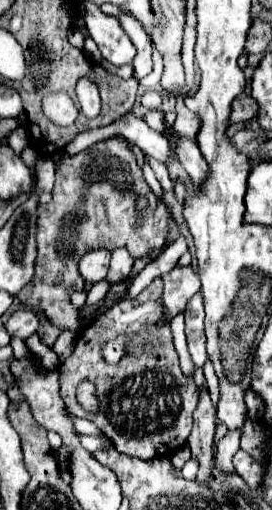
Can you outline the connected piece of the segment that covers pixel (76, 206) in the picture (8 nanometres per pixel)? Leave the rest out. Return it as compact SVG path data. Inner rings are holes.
M109 139L91 145L83 153L71 157L63 155L61 163L55 171L55 187L53 187L53 199L47 205L37 207L37 259L35 259L35 275L33 279L17 293L19 301L25 307L41 311L55 327L63 331L79 331L83 325L79 317L79 309L71 303L71 293L81 291L85 281L79 273L79 261L87 251L93 251L97 247L115 251L117 247L125 247L133 259L143 257L149 249L157 249L165 245L165 219L169 217L165 205L161 199L157 199L143 179L141 167L135 163L133 153L127 149L127 145L121 139ZM137 199L145 199L147 207L145 211L137 211Z

